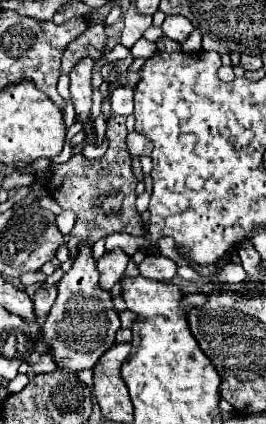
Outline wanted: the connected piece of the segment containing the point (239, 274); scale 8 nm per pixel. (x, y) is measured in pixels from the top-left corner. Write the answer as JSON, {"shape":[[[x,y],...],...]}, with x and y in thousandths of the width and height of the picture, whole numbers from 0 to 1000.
{"shape":[[[853,618],[838,632],[823,632],[823,646],[808,646],[808,656],[823,665],[846,665],[846,670],[883,670],[883,665],[929,660],[929,646],[921,646],[921,637],[914,637],[906,623]]]}

